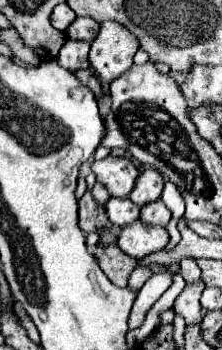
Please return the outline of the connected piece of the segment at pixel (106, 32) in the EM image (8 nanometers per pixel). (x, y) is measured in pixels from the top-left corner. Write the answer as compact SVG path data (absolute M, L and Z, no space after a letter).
M103 21L97 37L91 43L89 61L97 77L111 83L133 65L133 55L139 49L139 41L123 25L115 21Z

